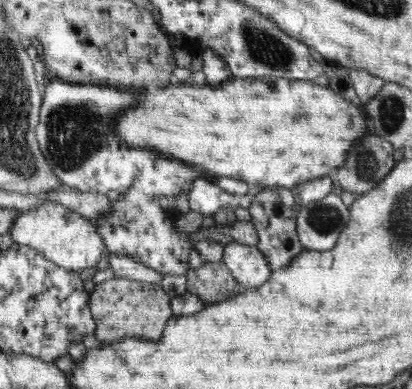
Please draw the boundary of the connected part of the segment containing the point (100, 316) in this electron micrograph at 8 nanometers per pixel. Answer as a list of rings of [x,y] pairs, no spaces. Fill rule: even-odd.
[[[117,276],[95,284],[90,291],[90,308],[97,324],[94,337],[103,346],[129,337],[159,341],[170,316],[169,302],[169,295],[159,284],[132,281]]]

